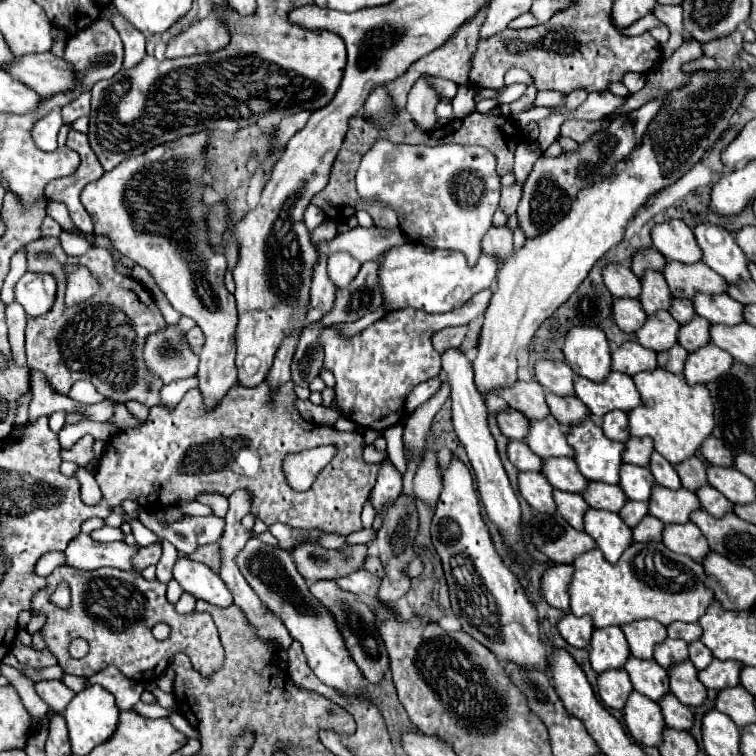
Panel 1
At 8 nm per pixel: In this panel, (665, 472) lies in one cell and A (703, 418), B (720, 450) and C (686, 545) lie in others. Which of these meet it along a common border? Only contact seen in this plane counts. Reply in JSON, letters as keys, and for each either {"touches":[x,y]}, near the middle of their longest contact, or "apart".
{"A":{"touches":[663,457]},"B":"apart","C":"apart"}

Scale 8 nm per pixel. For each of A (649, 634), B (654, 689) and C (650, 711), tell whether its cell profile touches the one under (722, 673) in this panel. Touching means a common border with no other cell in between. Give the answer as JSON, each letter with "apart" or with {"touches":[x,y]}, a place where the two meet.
{"A":"apart","B":"apart","C":"apart"}

